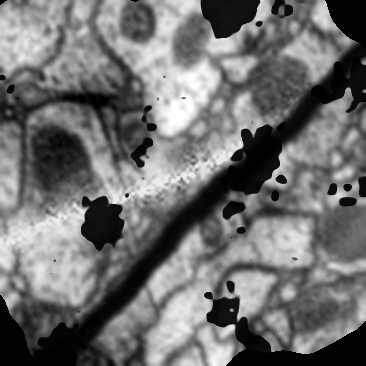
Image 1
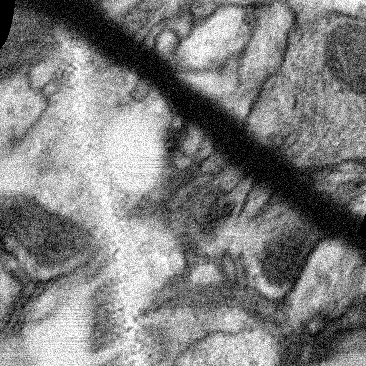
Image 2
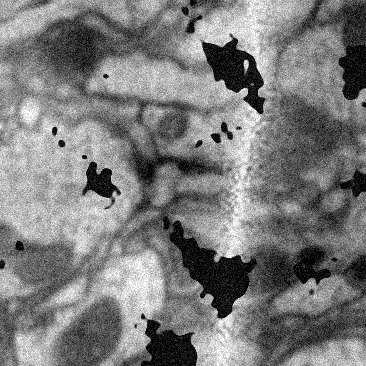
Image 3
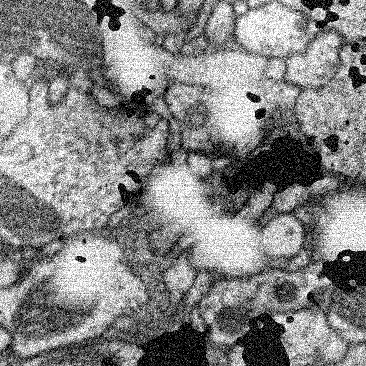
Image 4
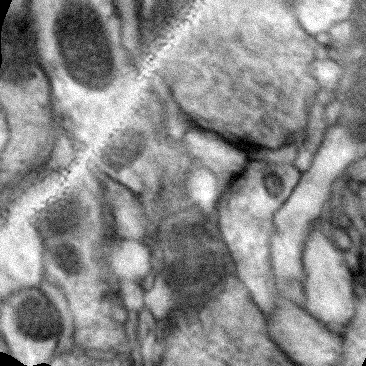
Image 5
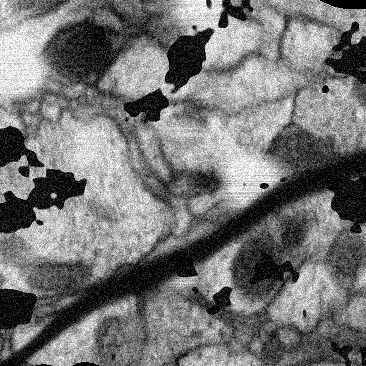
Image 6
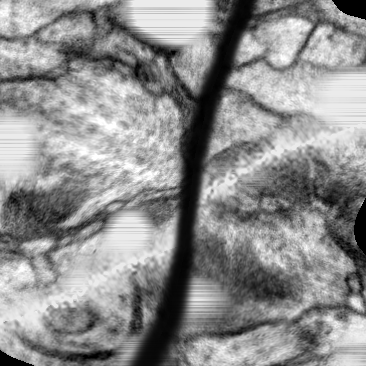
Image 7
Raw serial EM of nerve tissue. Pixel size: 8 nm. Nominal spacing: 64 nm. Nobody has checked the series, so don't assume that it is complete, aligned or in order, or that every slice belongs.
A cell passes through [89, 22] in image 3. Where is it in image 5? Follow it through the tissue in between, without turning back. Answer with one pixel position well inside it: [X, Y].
[365, 168]

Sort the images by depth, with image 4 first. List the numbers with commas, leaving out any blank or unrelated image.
4, 2, 5, 3, 6, 1, 7

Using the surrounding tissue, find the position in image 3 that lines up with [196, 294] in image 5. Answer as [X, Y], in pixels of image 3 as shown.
[299, 123]

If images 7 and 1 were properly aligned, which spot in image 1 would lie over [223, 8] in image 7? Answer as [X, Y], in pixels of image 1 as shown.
[313, 288]

